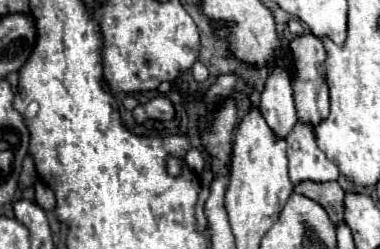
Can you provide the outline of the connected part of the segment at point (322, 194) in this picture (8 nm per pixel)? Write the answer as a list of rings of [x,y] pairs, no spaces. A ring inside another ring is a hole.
[[[304,180],[302,184],[294,186],[294,192],[316,200],[328,212],[328,216],[334,224],[342,222],[342,216],[344,216],[344,190],[340,188],[340,184],[336,180],[326,182],[326,184],[314,184],[312,180]]]

